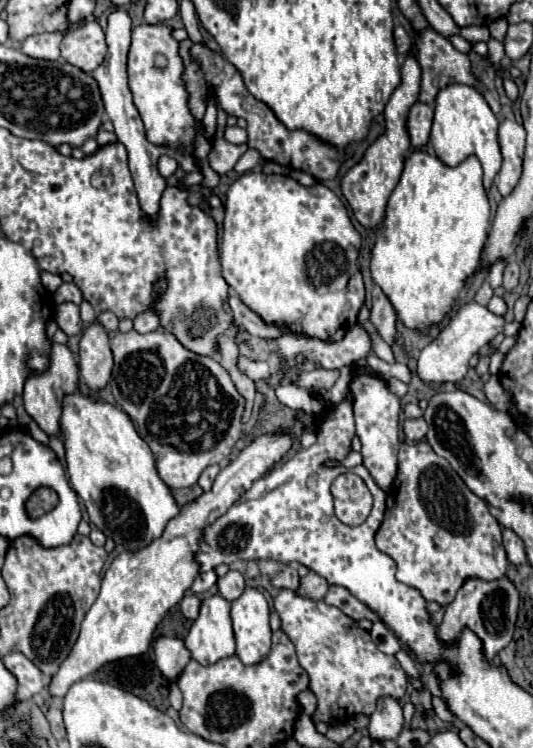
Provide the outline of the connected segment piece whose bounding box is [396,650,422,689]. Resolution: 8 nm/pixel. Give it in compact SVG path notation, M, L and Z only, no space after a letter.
M400 650L396 654L396 658L406 674L410 677L412 686L420 689L422 687L422 682L415 662L403 650Z

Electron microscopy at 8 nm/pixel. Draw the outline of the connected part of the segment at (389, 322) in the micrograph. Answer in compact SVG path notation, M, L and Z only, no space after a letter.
M375 284L373 286L373 310L371 310L371 322L381 334L381 338L391 344L395 338L395 310L389 298L383 294L383 290Z

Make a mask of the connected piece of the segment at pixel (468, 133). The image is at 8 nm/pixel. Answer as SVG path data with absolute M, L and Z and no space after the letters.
M451 84L439 90L435 100L435 116L433 116L433 128L429 142L435 148L435 154L447 164L457 166L457 162L463 162L467 156L475 154L483 166L485 172L485 188L491 186L495 174L501 168L501 152L497 142L497 118L491 112L485 98L473 88L465 84Z

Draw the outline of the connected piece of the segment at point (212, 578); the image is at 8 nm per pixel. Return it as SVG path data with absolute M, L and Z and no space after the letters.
M209 570L209 572L201 572L197 578L195 578L195 582L191 584L191 592L193 594L205 594L207 590L211 590L213 586L215 586L215 582L217 582L217 574L213 572L213 570Z

